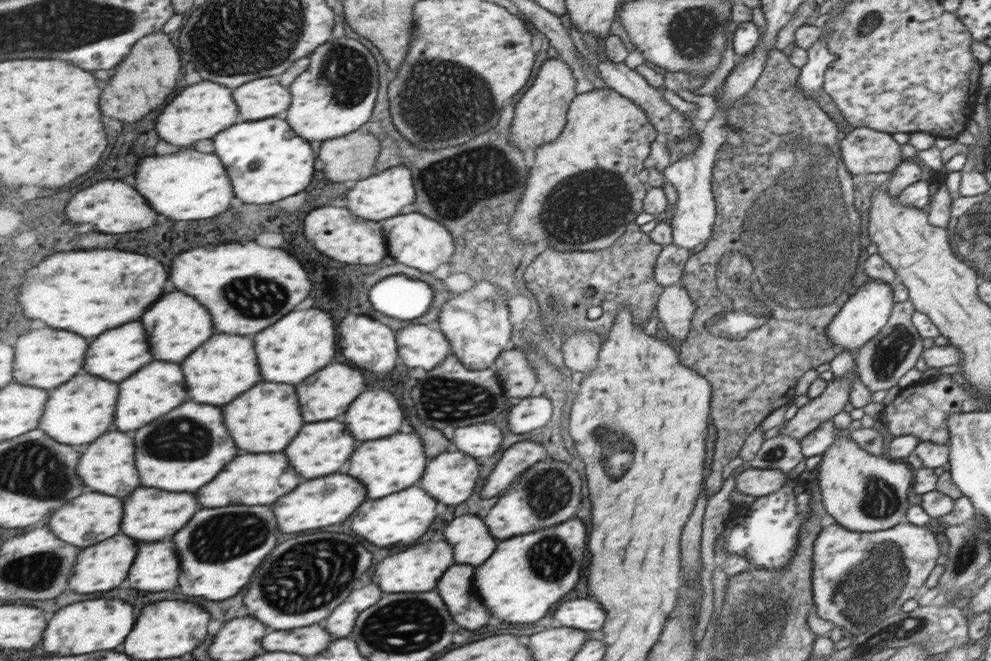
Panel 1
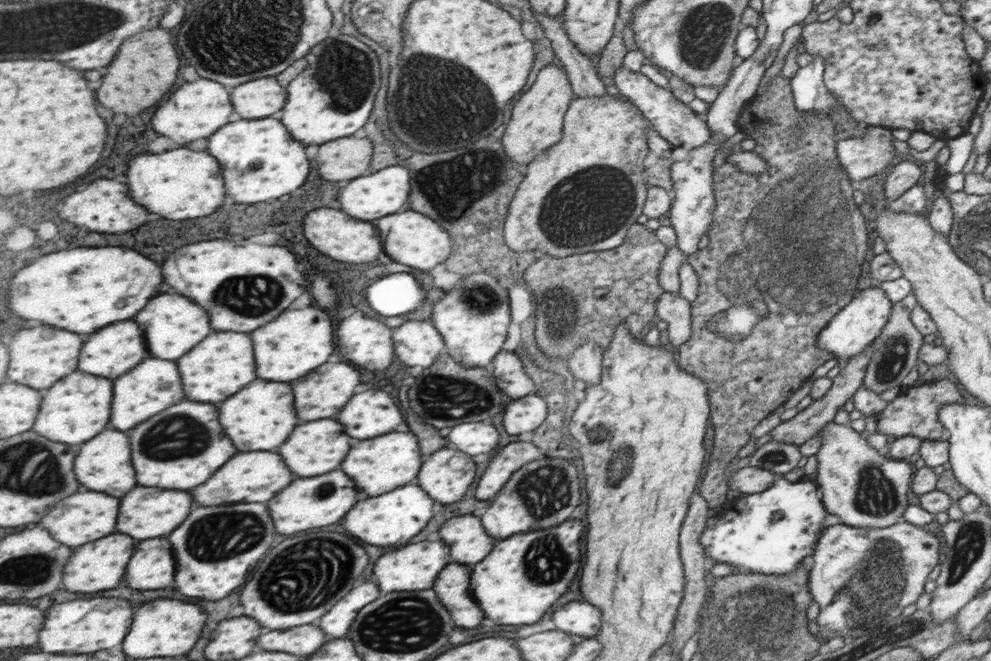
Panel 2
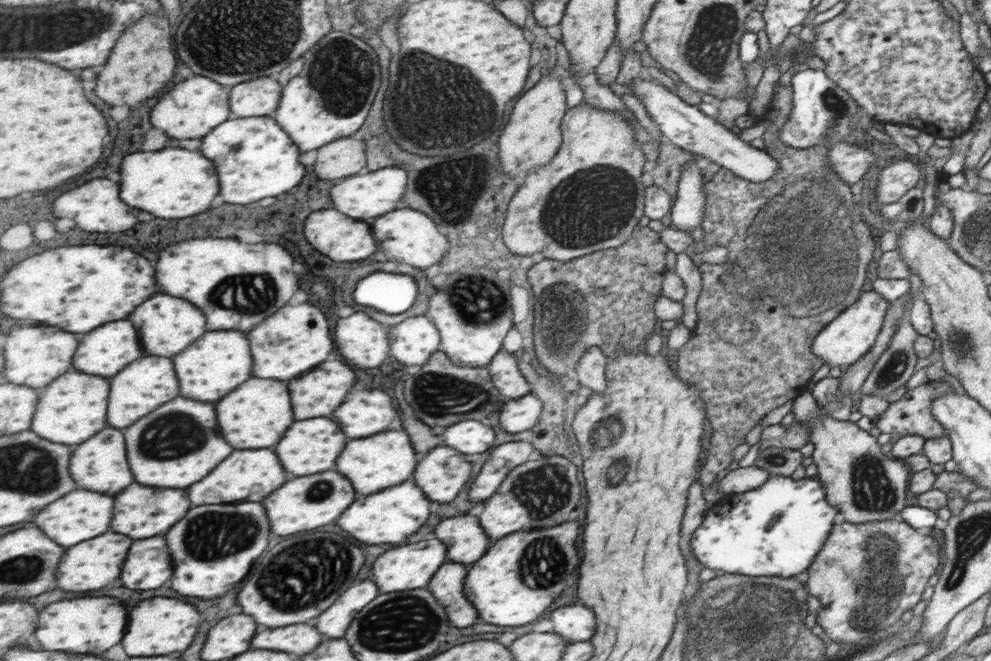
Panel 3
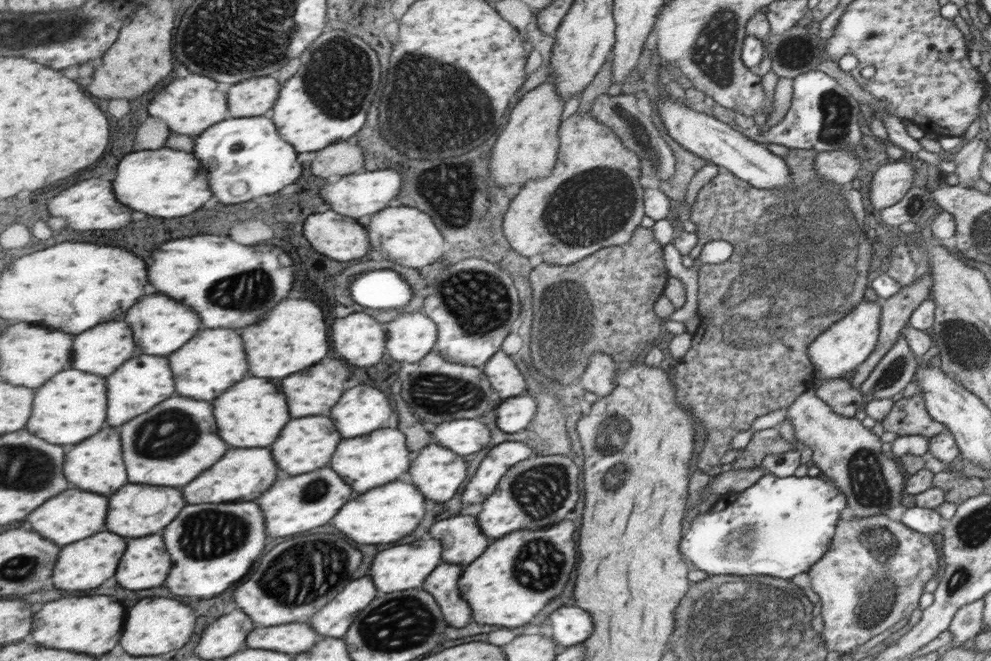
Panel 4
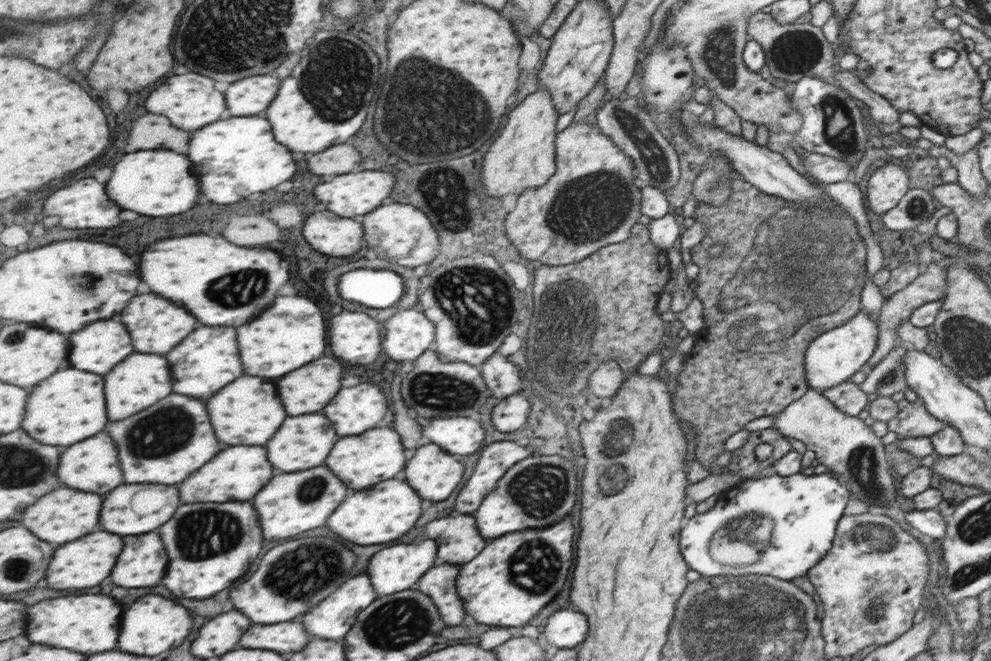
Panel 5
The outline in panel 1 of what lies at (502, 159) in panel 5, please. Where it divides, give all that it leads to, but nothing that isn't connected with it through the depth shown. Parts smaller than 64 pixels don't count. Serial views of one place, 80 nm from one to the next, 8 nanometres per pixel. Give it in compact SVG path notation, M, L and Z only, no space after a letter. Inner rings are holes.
M559 57L547 58L540 66L533 85L515 105L517 115L512 124L512 143L520 149L529 150L555 141L568 125L568 112L577 96L577 77L573 68Z

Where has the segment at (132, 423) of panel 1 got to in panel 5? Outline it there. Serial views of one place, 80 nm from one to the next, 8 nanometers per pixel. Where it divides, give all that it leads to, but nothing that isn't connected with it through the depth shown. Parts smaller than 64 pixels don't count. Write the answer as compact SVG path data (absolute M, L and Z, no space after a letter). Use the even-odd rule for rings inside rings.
M133 354L125 362L121 362L121 366L113 370L113 374L107 374L105 380L107 380L105 392L109 398L111 420L125 420L173 394L173 378L171 378L169 362L165 356L159 354Z

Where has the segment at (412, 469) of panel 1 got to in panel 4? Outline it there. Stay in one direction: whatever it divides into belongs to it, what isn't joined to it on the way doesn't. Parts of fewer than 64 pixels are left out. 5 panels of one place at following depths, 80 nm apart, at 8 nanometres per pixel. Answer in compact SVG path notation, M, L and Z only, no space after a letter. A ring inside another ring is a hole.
M377 430L369 436L361 438L347 438L337 448L337 454L333 456L331 468L337 470L357 492L369 492L377 486L389 484L393 480L399 480L403 474L411 468L411 450L407 448L405 434L401 430Z

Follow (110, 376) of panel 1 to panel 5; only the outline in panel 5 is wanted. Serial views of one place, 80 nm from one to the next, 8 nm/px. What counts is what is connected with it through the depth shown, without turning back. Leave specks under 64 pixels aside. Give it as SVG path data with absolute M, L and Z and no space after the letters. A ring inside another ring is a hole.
M101 320L85 330L79 330L73 338L73 366L79 370L109 374L119 362L131 356L133 340L125 324L115 320Z

